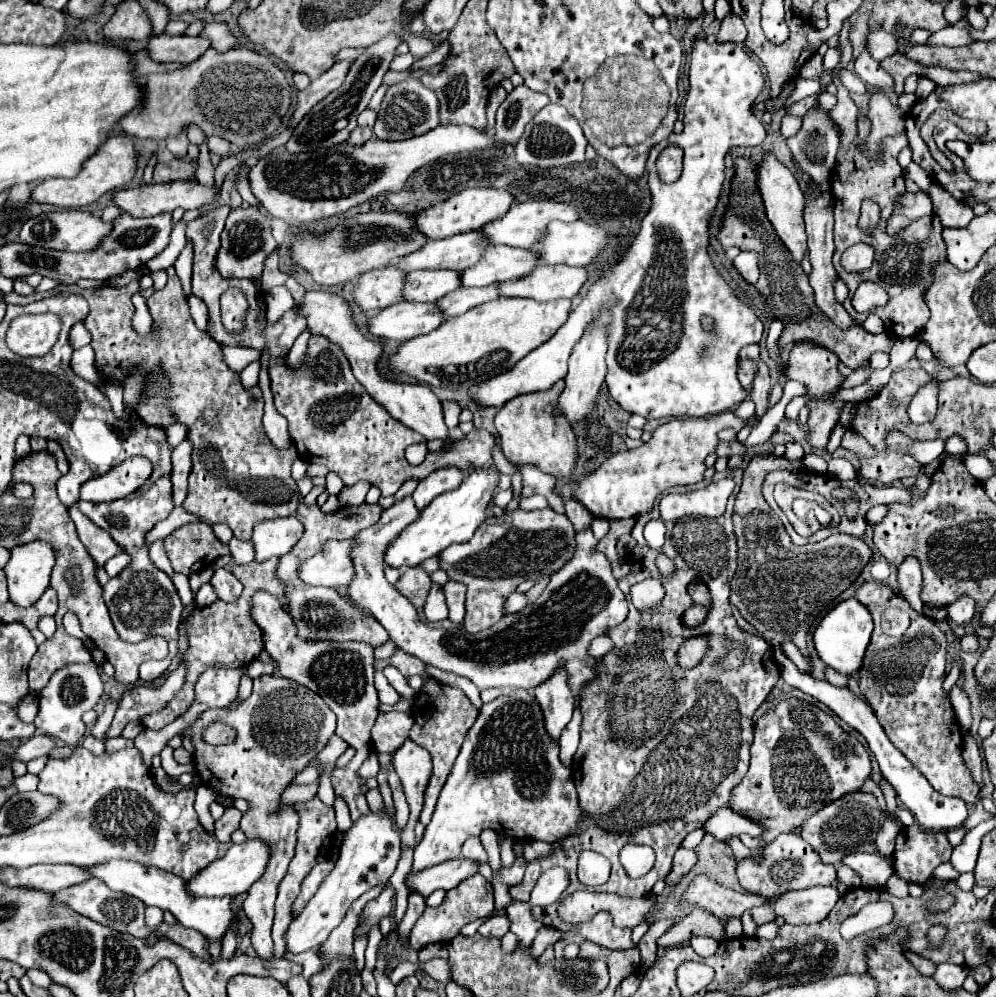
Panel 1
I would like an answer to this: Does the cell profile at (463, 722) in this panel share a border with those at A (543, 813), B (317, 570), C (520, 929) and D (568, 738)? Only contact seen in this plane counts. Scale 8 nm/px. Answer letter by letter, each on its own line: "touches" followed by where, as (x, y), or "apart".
A: touches (452, 766)
B: apart
C: apart
D: apart

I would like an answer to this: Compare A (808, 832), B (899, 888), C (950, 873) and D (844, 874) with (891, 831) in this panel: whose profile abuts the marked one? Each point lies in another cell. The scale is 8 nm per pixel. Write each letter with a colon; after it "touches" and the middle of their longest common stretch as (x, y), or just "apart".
A: touches (876, 834)
B: apart
C: apart
D: apart

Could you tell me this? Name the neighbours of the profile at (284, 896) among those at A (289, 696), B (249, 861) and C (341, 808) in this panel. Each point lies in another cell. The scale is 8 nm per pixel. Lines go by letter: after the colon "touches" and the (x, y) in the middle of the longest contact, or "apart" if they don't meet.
A: touches (283, 877)
B: apart
C: touches (335, 818)

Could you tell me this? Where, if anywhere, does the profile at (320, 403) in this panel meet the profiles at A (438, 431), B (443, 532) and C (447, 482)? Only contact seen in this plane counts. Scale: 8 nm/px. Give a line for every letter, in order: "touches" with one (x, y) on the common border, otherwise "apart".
A: touches (365, 387)
B: touches (481, 466)
C: touches (444, 466)

